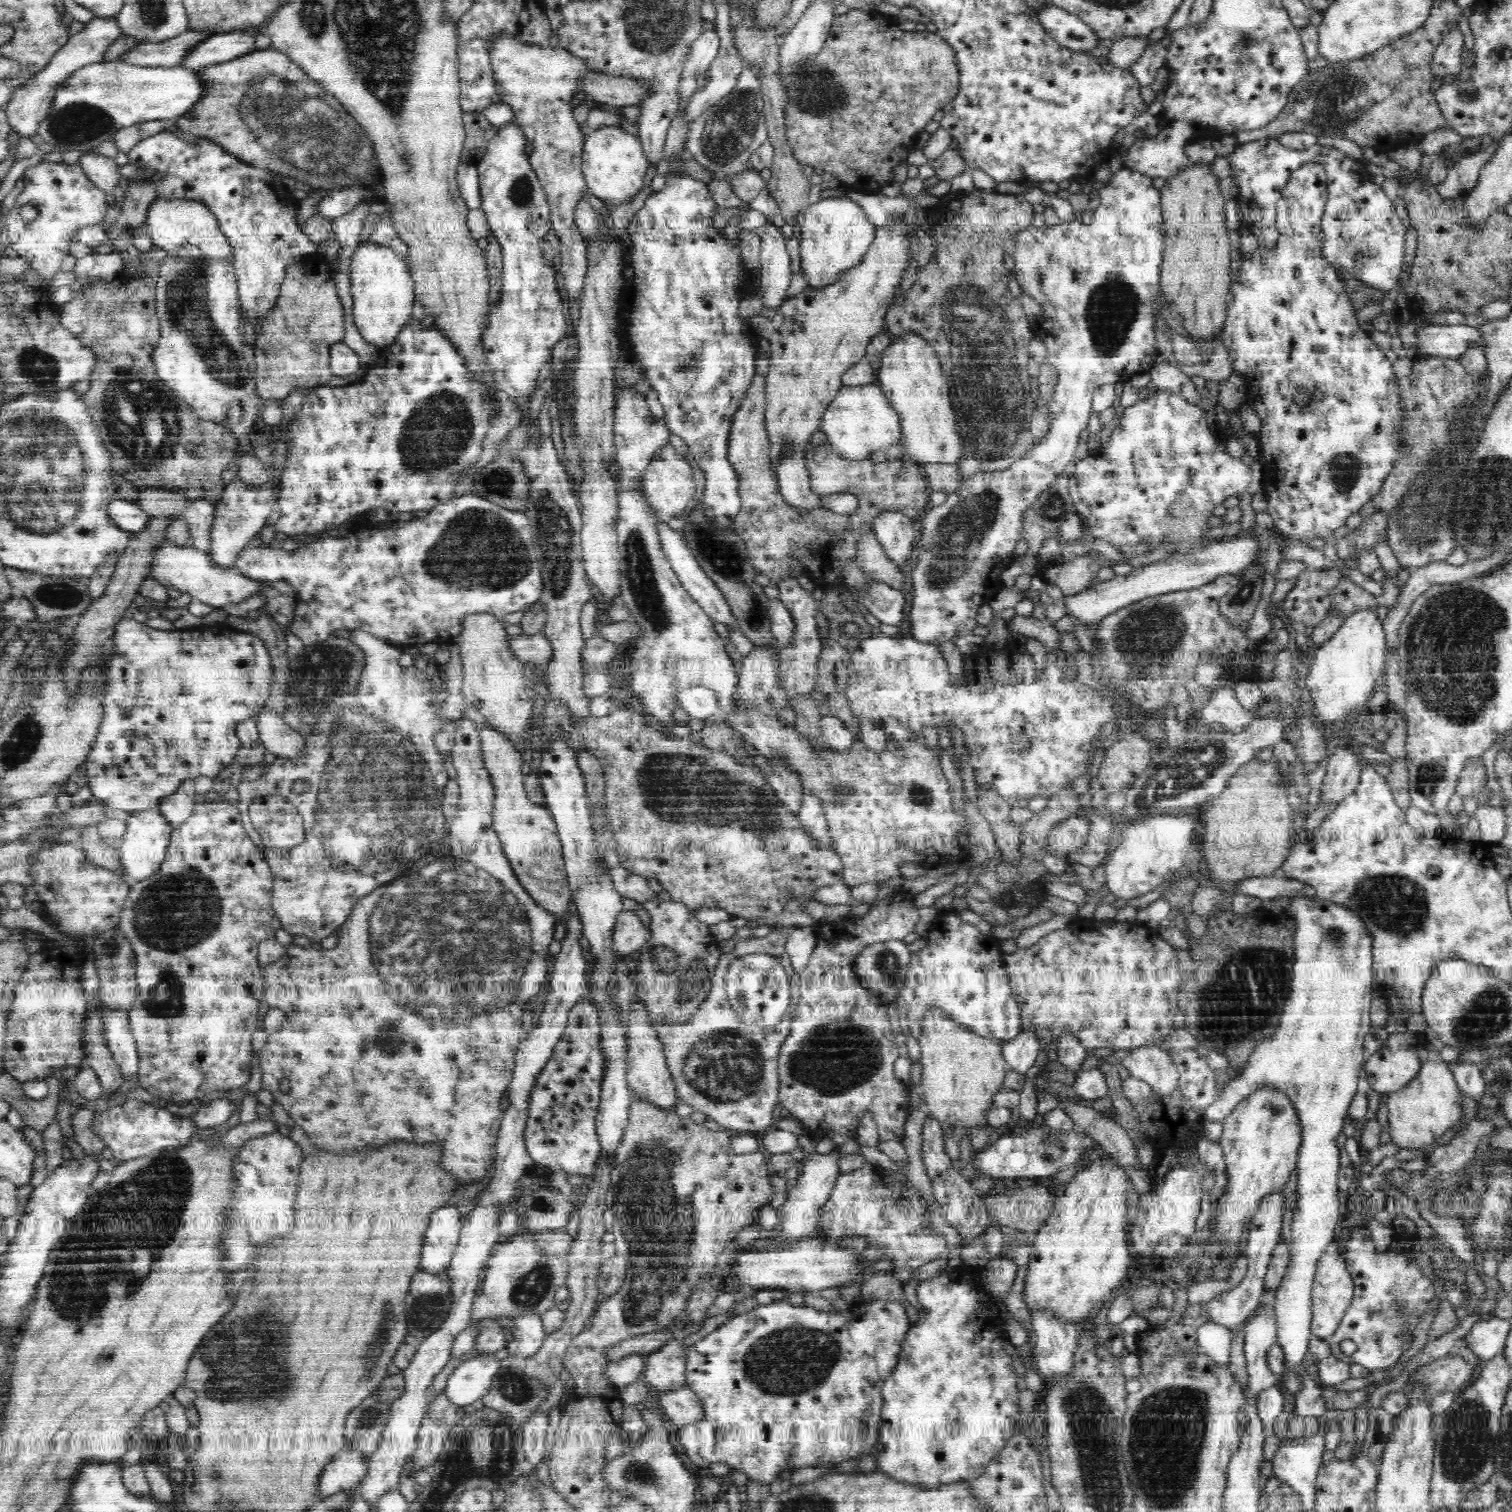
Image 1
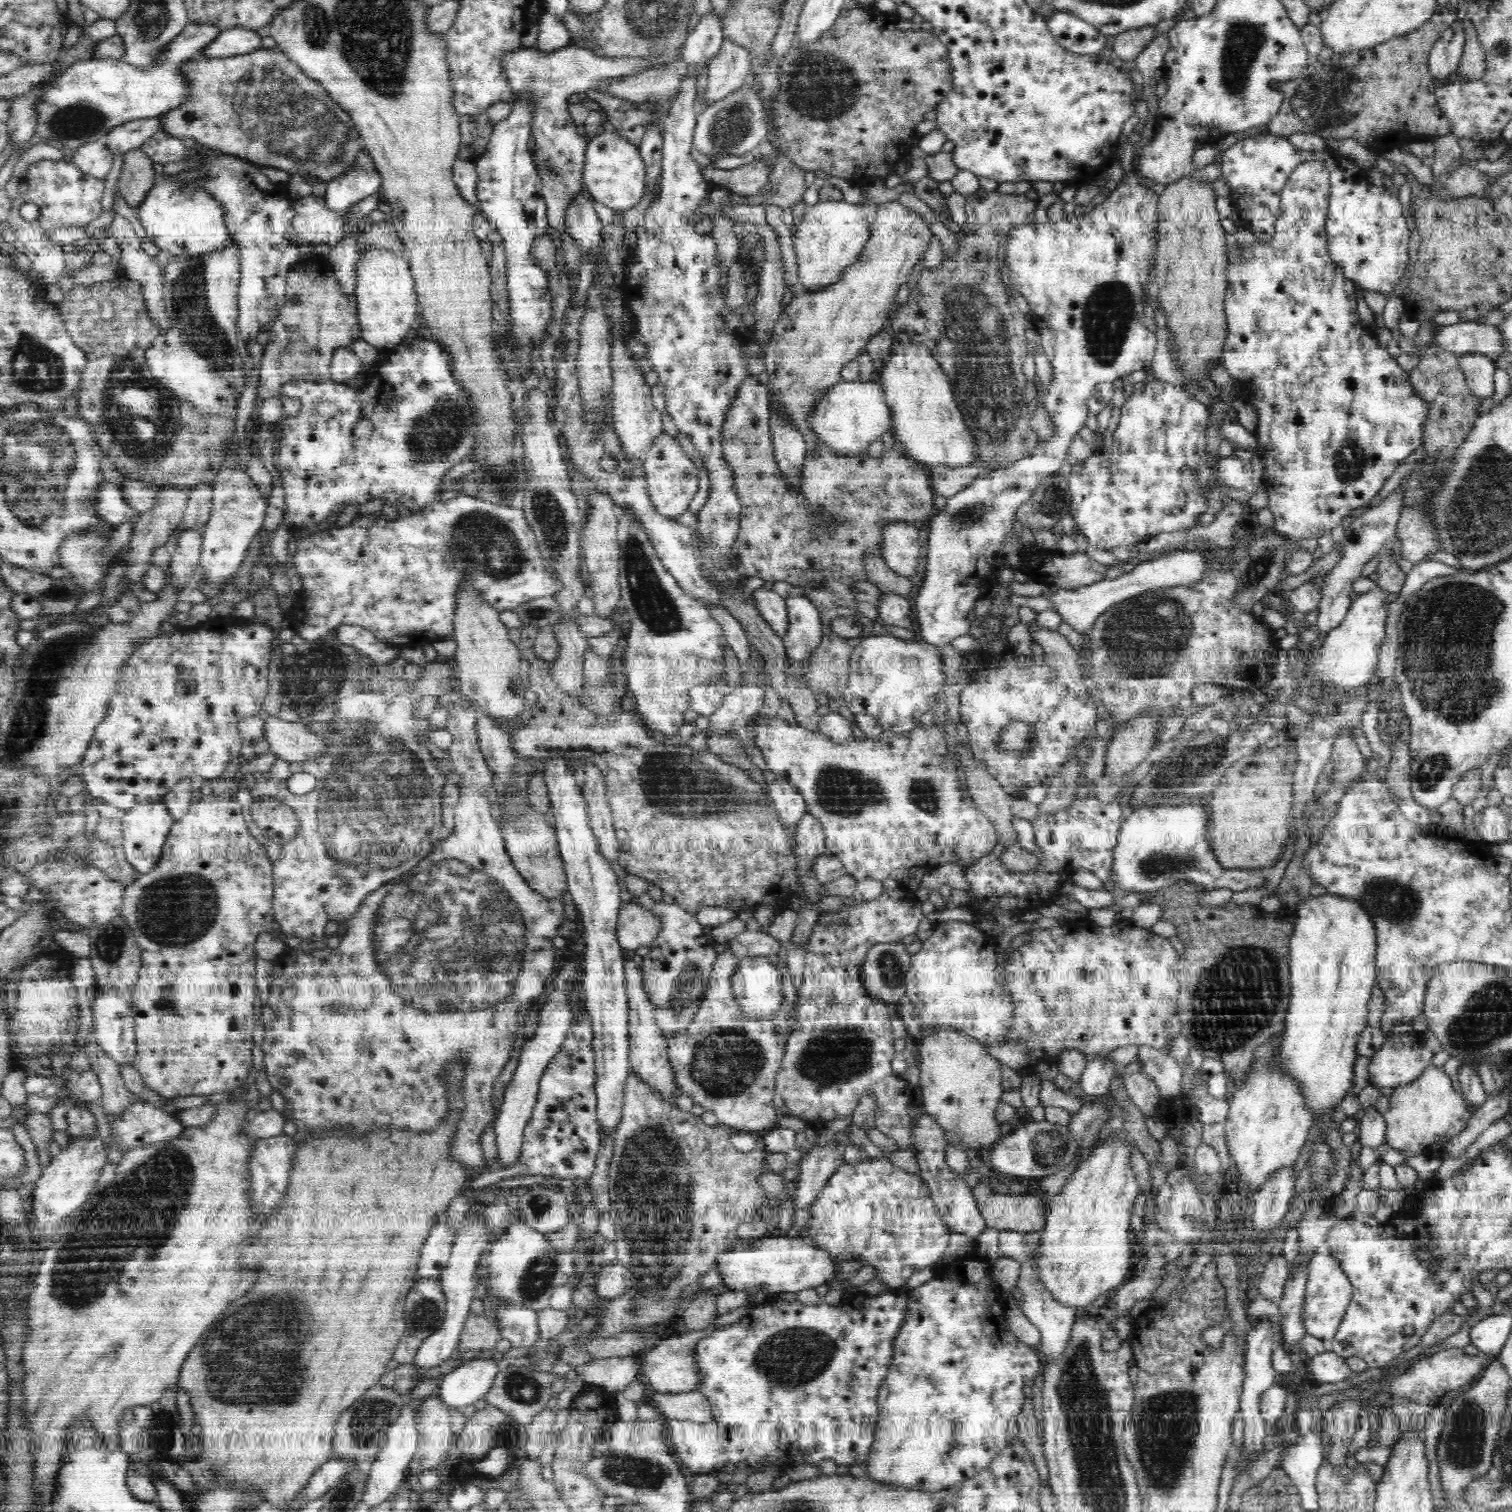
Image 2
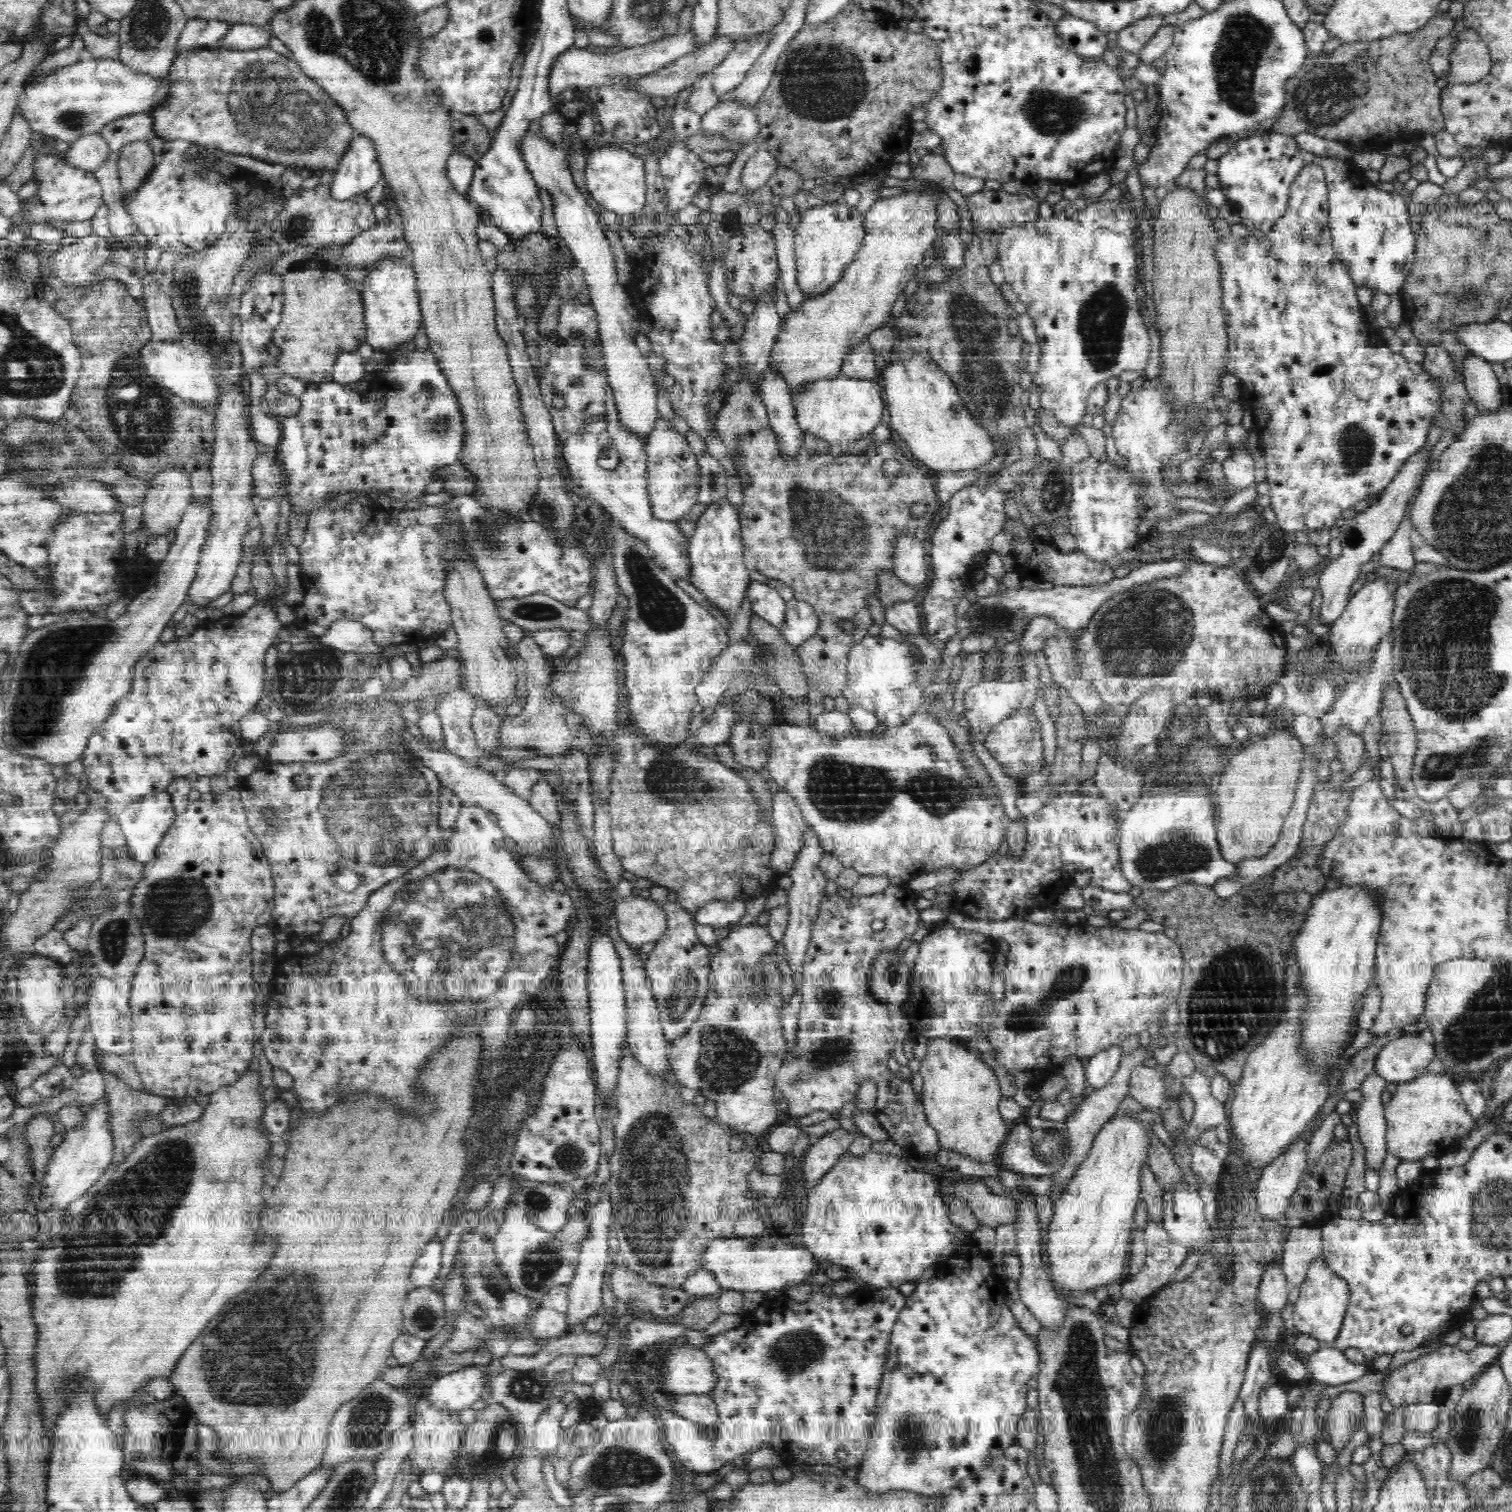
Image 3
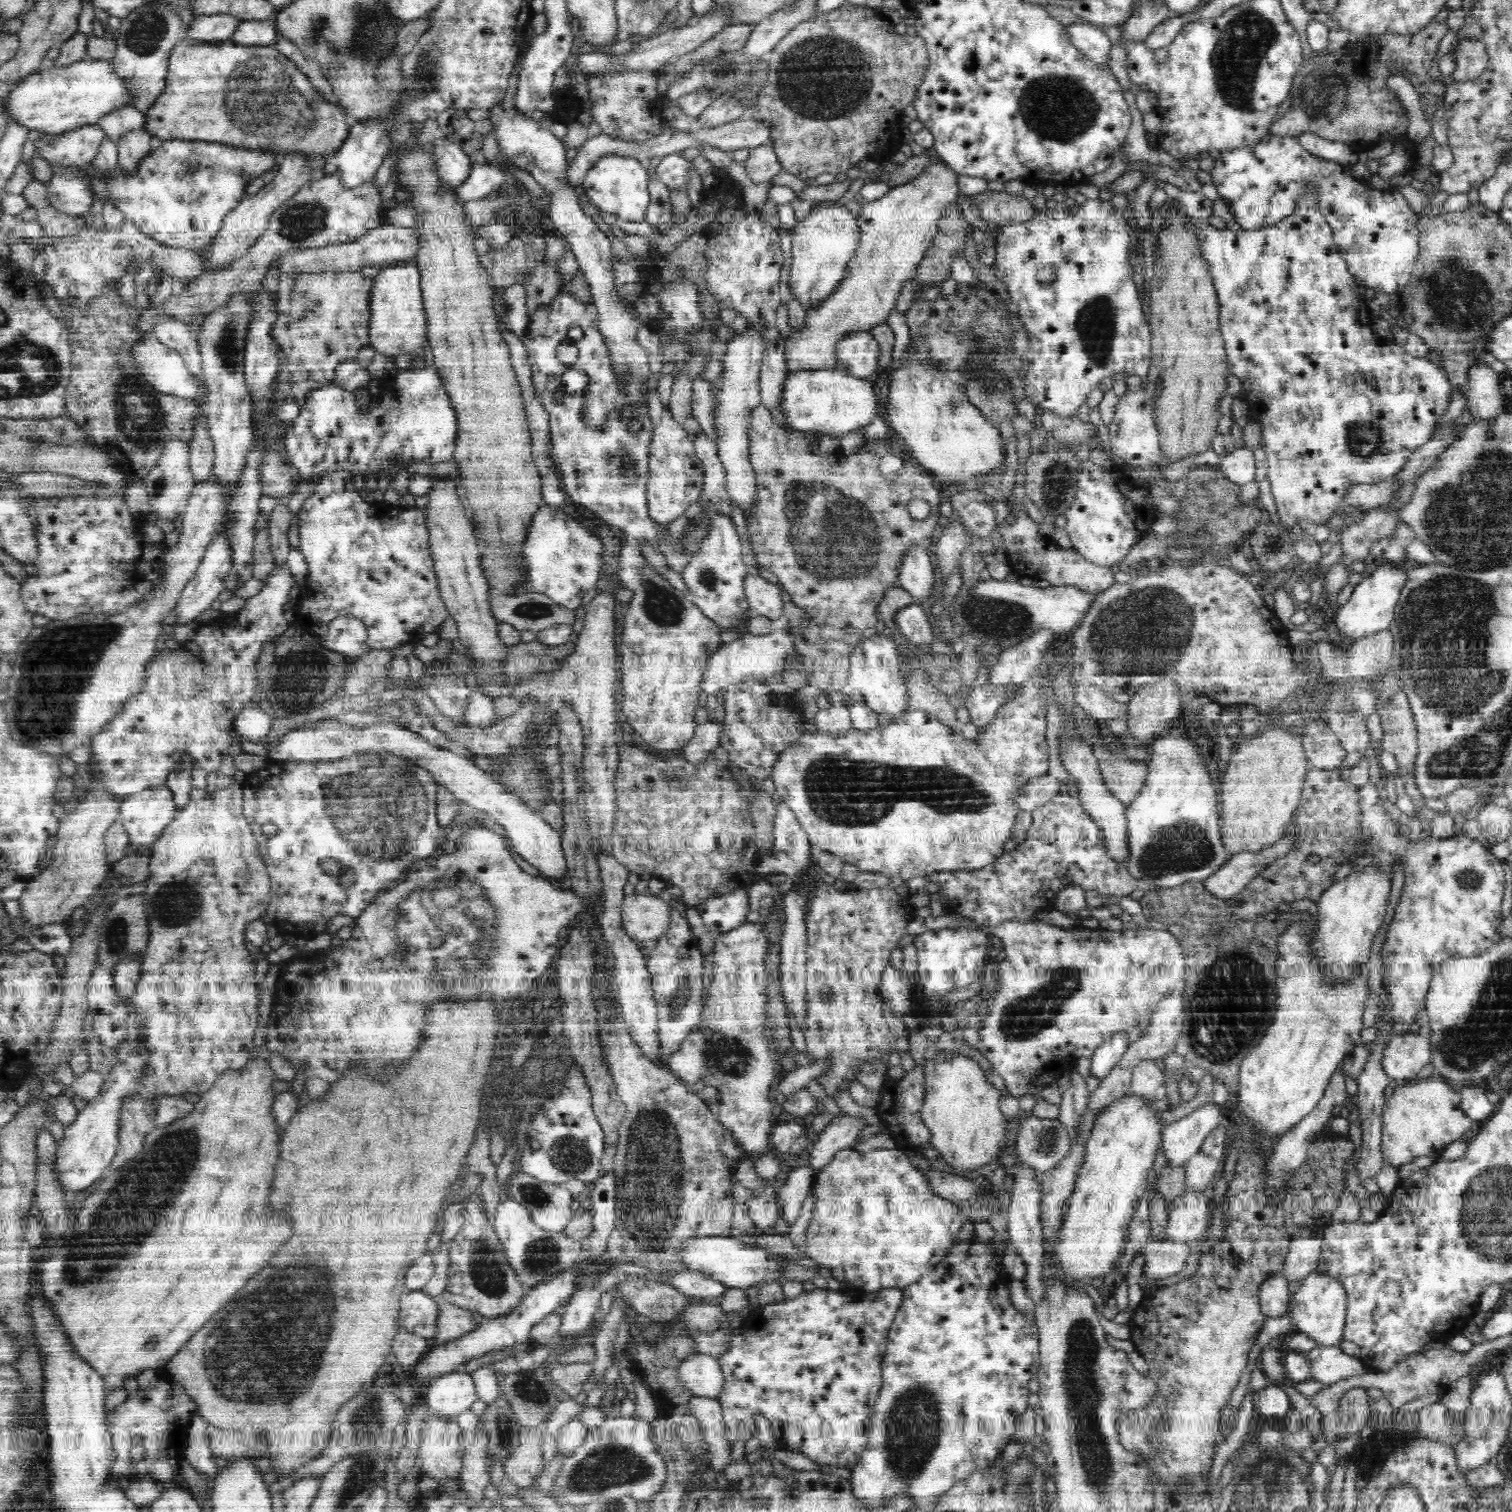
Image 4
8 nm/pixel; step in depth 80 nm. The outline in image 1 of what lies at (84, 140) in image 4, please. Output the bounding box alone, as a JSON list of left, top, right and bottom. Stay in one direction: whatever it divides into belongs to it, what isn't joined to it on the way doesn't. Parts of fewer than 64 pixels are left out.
[78,149,120,194]

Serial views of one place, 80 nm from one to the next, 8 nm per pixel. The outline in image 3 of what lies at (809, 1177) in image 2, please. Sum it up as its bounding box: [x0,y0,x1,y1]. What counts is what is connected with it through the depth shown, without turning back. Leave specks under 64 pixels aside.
[802,1129,854,1195]

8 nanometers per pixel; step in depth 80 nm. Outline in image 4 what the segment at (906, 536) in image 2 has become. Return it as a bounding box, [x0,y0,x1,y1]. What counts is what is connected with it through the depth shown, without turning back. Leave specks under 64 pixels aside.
[898,547,934,602]

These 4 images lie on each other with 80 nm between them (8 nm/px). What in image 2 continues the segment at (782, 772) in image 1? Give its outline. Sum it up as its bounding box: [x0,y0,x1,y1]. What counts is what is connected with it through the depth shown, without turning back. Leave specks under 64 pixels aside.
[767,777,806,834]

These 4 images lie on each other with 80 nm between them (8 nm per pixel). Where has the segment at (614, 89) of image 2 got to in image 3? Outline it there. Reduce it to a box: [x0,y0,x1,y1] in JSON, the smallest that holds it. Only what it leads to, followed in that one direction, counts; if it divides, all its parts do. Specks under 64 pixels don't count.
[628,36,735,99]

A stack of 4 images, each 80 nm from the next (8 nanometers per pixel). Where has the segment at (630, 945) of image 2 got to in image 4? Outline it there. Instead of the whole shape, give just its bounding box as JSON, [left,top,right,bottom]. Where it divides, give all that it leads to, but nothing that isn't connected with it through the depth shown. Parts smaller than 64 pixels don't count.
[621,888,670,943]

